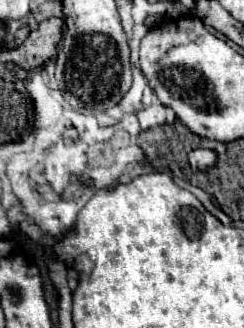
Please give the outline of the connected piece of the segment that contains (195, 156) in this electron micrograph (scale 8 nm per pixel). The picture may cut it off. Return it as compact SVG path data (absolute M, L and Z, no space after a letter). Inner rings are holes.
M202 148L190 152L188 158L190 158L190 166L196 170L208 170L216 162L216 154L212 150L202 150Z

